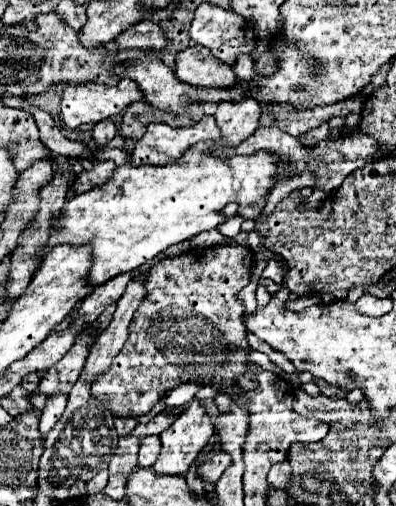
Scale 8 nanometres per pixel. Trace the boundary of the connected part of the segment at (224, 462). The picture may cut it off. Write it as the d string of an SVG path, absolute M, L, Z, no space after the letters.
M215 452L215 460L207 460L203 464L199 464L199 476L201 480L207 480L211 484L215 484L221 474L229 468L231 464L231 456L225 452Z

